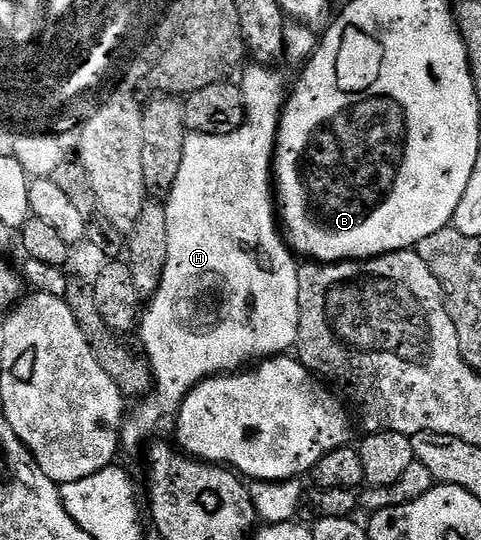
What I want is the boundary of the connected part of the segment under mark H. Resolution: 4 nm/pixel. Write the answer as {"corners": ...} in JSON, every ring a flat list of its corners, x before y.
{"corners":[[251,64,241,78,245,98,242,128,226,136,195,132,185,140,179,174,163,204,167,218,166,265,158,288,139,316,140,347,149,361,153,382,151,391,138,403,142,404,134,410,133,416,124,417,119,429,119,440,124,447,125,444,129,448,144,445,160,426,161,419,168,412,176,413,186,394,202,380,244,369,250,362,280,356,296,345,299,264,279,231,275,192,271,187,277,130,287,90,282,78,273,71,264,65]]}

